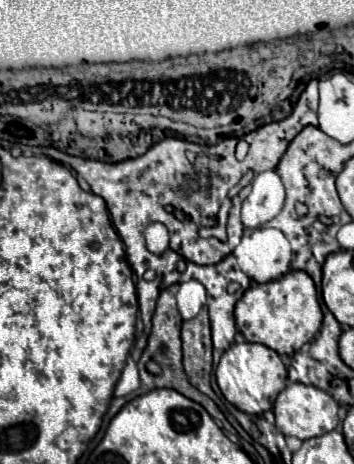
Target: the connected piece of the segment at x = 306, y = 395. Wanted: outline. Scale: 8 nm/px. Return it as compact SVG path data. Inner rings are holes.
M290 382L274 402L276 426L284 436L294 436L300 440L308 440L314 436L324 436L338 426L338 402L324 390L316 386L304 386Z

